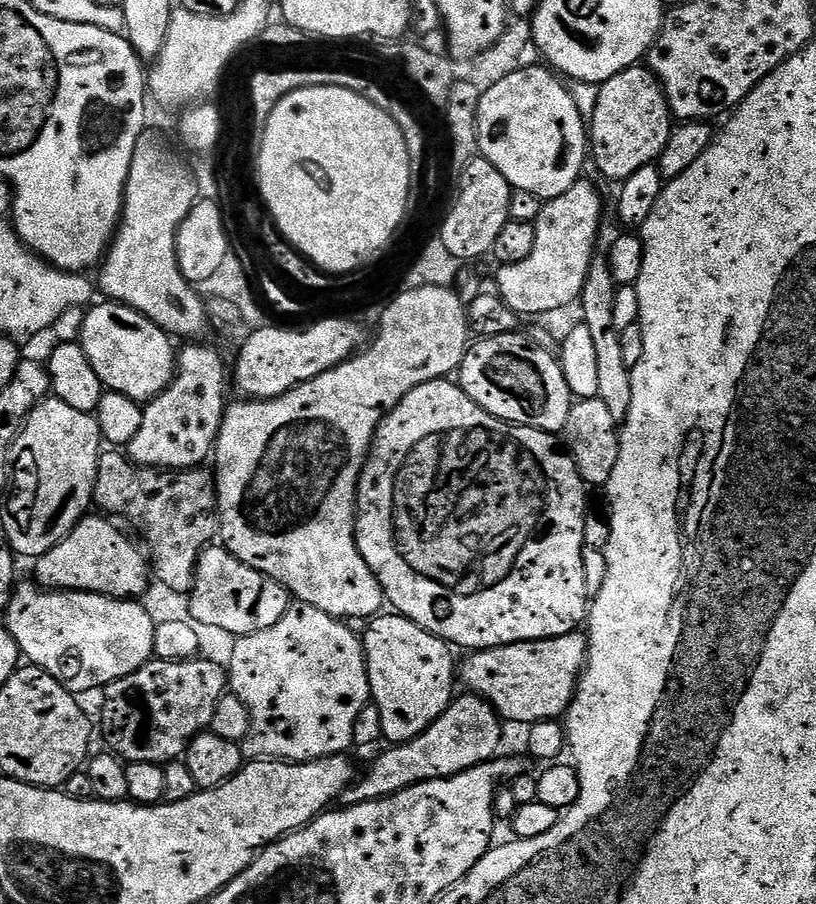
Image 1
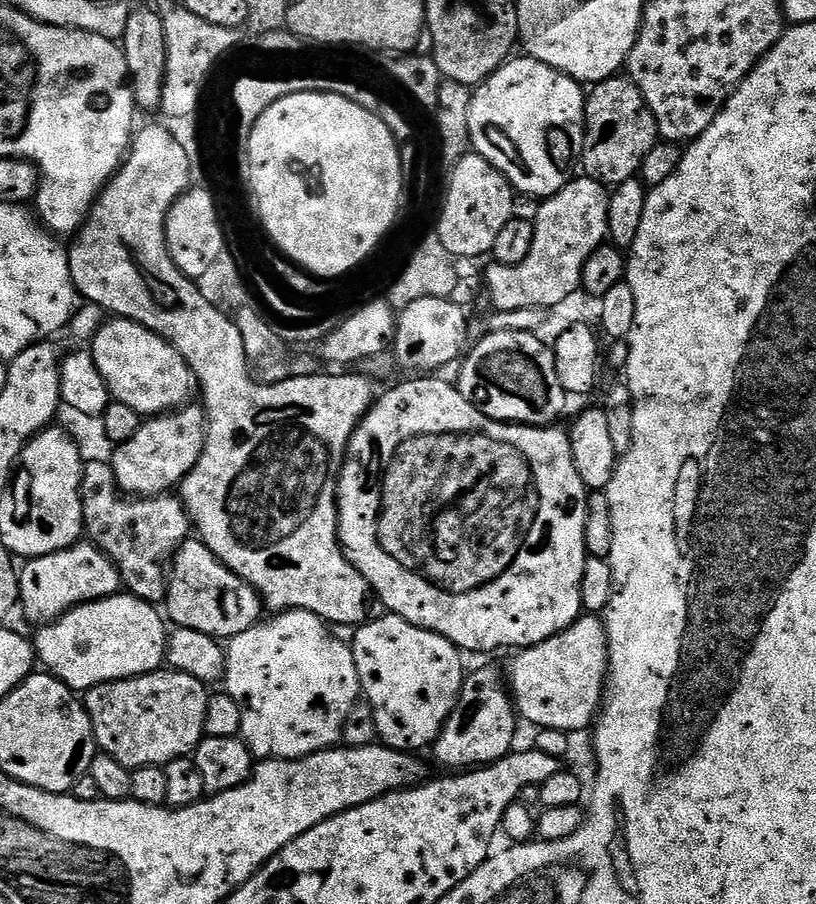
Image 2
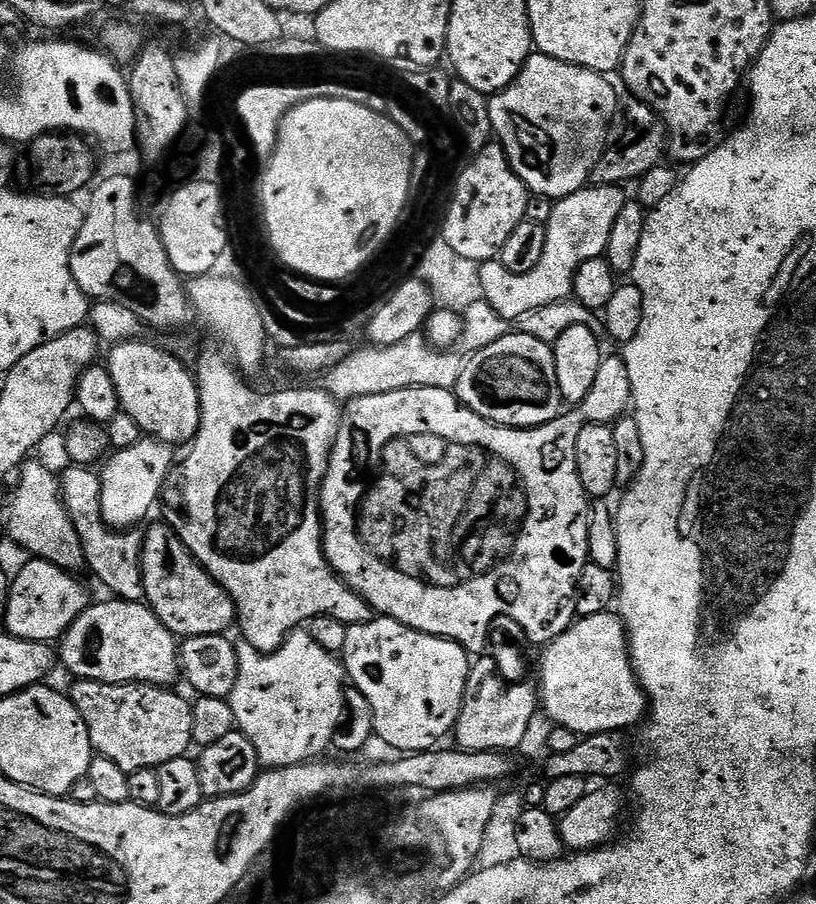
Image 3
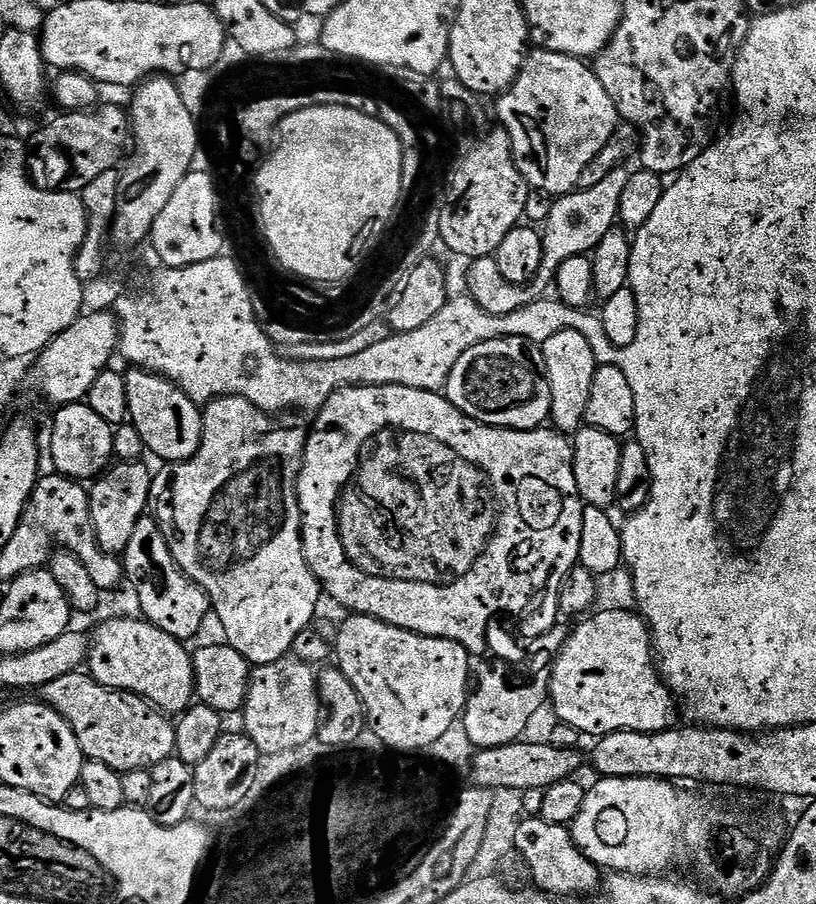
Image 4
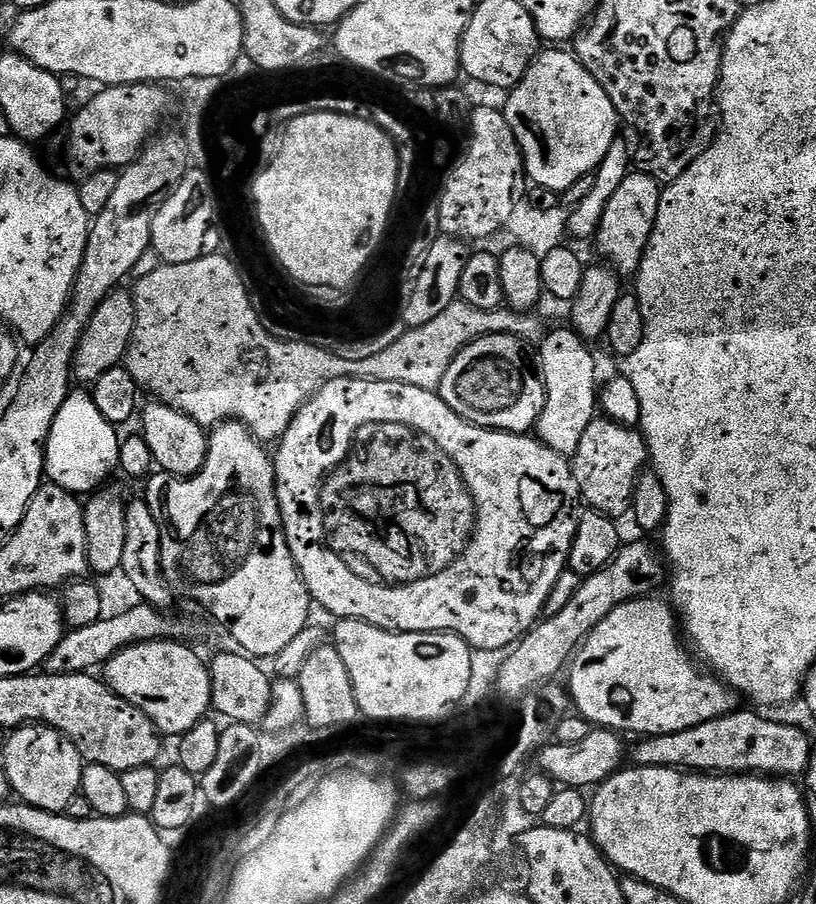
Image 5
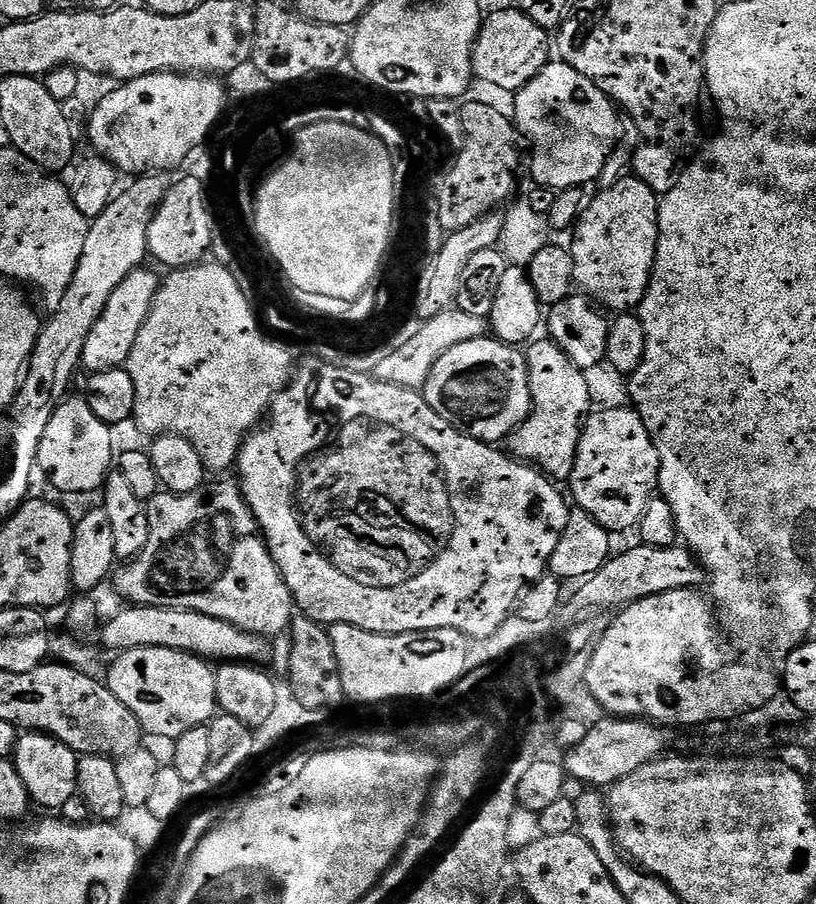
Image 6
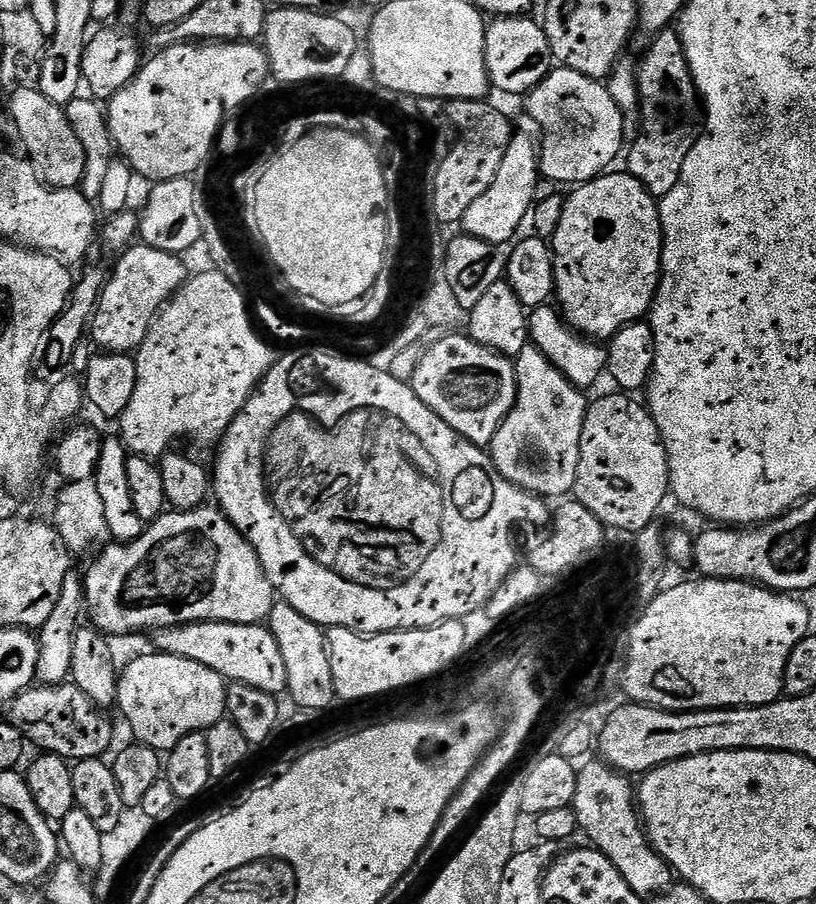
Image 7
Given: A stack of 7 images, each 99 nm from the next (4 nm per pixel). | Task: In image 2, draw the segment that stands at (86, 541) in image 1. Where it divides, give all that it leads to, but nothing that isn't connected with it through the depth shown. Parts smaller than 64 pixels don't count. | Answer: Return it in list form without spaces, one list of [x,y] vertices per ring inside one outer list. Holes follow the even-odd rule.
[[[91,542],[75,544],[61,552],[49,556],[34,556],[28,564],[19,569],[20,598],[19,611],[24,611],[32,626],[52,623],[66,615],[71,608],[79,604],[88,604],[91,600],[105,600],[107,596],[117,595],[121,591],[120,572],[102,549]]]

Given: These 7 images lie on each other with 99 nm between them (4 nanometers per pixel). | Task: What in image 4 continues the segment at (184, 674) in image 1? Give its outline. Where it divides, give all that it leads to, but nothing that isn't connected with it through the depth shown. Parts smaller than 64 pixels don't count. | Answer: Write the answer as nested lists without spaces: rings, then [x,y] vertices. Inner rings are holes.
[[[81,670],[62,674],[62,678],[54,678],[42,690],[43,699],[55,712],[62,714],[74,730],[78,742],[82,746],[85,757],[98,762],[106,762],[118,773],[130,770],[151,770],[158,766],[158,762],[166,762],[166,758],[173,756],[176,750],[176,726],[173,717],[161,708],[133,692],[121,692],[118,688],[102,686],[91,674]]]

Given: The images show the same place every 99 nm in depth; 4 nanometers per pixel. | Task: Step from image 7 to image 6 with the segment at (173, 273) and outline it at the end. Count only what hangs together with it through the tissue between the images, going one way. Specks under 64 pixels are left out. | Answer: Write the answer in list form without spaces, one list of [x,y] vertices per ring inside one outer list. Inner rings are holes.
[[[148,266],[134,269],[122,282],[118,282],[118,290],[110,294],[110,302],[102,310],[98,322],[94,322],[94,330],[90,330],[90,338],[86,338],[86,346],[82,350],[80,363],[85,373],[105,372],[115,368],[123,368],[130,358],[130,350],[134,350],[134,341],[138,338],[138,330],[146,322],[152,309],[156,291],[160,288],[161,277],[155,276]]]

